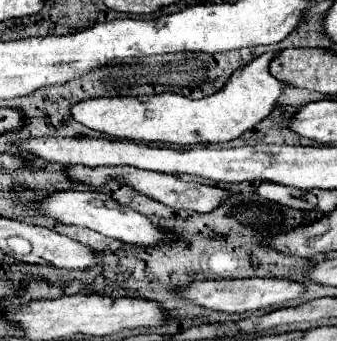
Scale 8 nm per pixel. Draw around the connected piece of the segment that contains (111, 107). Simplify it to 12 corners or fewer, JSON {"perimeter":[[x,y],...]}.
{"perimeter":[[275,53],[211,97],[95,97],[71,107],[115,139],[225,143],[267,117],[283,91]]}

